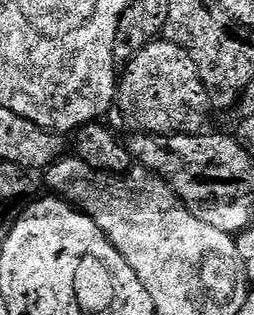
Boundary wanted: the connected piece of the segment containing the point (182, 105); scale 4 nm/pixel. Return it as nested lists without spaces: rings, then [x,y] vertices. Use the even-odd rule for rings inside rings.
[[[156,39],[122,66],[121,76],[117,81],[117,109],[123,112],[124,119],[135,131],[160,135],[176,133],[195,135],[204,128],[202,125],[207,121],[209,98],[201,75],[198,74],[198,67],[188,58],[186,50],[171,42]]]

